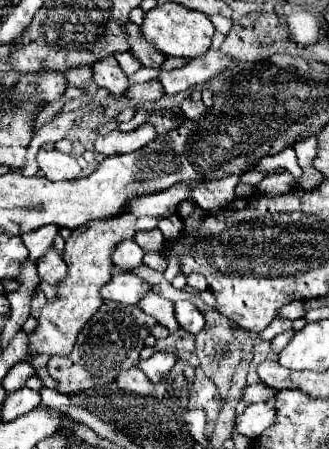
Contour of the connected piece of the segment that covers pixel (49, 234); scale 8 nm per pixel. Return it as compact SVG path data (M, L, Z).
M44 226L42 230L36 230L36 232L30 232L30 234L24 234L22 240L24 244L28 246L30 250L30 260L36 264L40 258L44 258L44 254L54 246L54 240L56 240L56 234L58 234L58 228L56 226Z

